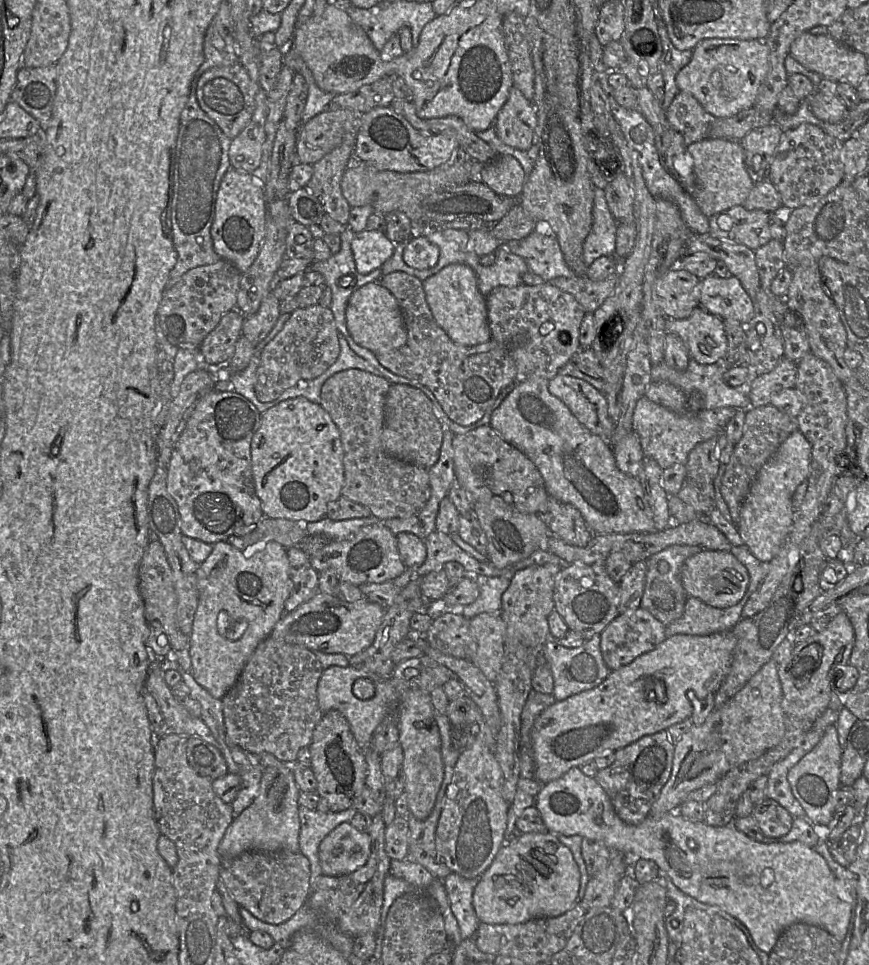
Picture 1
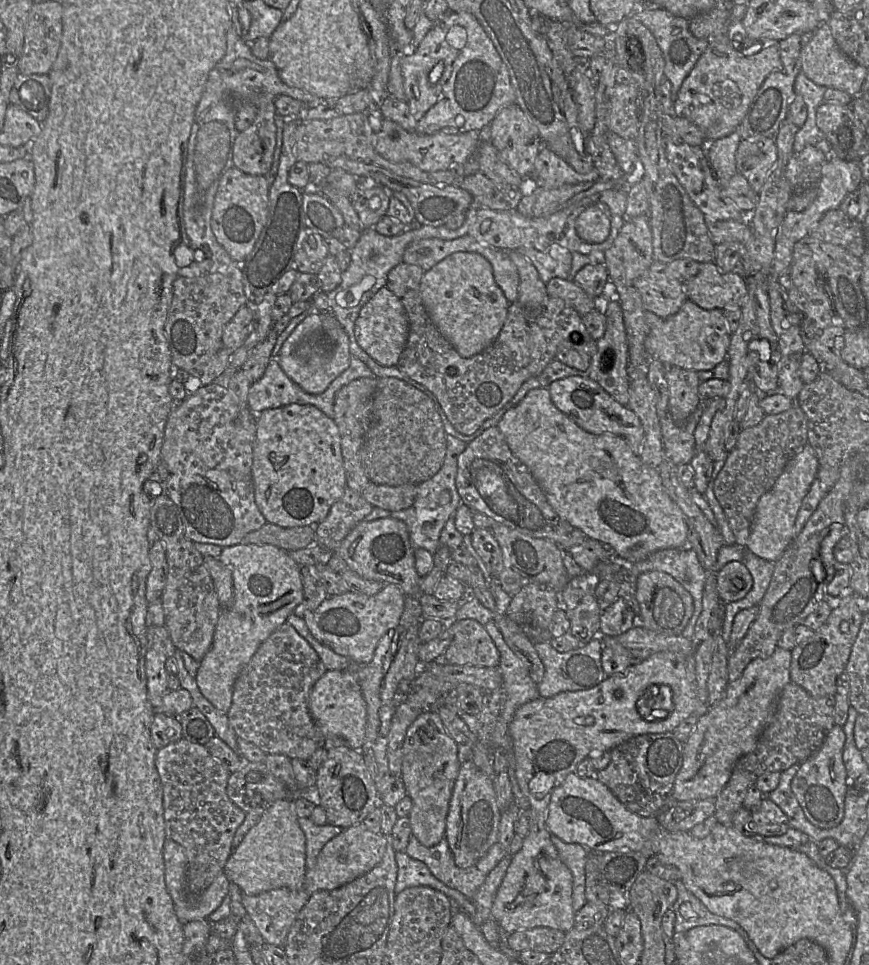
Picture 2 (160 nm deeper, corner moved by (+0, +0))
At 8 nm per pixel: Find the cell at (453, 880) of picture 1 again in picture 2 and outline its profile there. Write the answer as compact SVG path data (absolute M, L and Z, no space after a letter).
M506 855L499 863L488 873L485 881L478 889L473 898L476 912L472 917L473 921L480 926L485 920L491 918L491 907L496 891L510 864L512 855Z

